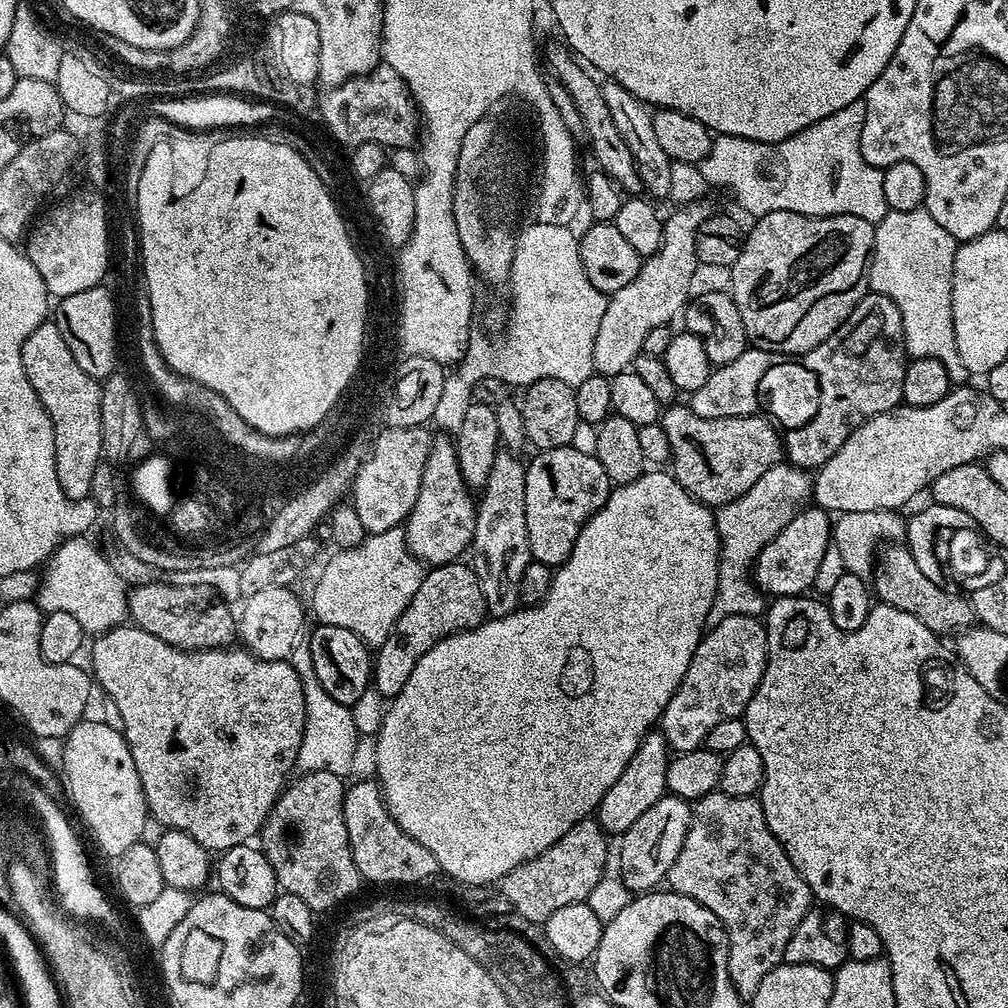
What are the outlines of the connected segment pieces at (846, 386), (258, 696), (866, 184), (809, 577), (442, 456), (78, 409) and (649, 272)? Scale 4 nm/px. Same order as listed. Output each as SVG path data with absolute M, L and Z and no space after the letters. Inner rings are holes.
M869 291L854 306L848 321L838 329L826 342L822 342L814 350L805 352L787 361L784 372L788 375L788 393L784 400L778 393L768 393L764 379L771 374L772 368L785 363L786 357L782 352L767 352L761 348L749 347L734 362L713 367L712 373L690 394L690 407L698 418L730 418L731 416L755 416L761 411L763 404L768 404L767 411L780 412L784 408L785 429L783 433L784 451L789 461L795 462L805 470L819 469L844 443L846 438L858 426L862 426L870 418L897 407L903 401L902 378L906 367L906 353L904 350L904 331L902 330L902 314L898 314L898 306L890 298L882 294Z
M135 626L109 628L108 631L99 633L93 640L96 641L92 644L90 672L95 683L99 687L101 684L105 694L116 703L116 710L120 714L121 720L119 723L122 725L124 737L132 751L151 819L164 824L160 826L165 829L177 828L190 834L190 838L194 838L194 842L198 842L216 854L239 844L249 843L259 833L264 820L276 804L277 798L280 797L281 791L289 779L288 771L291 773L296 767L296 755L298 746L302 742L304 719L306 718L304 684L296 673L296 667L287 659L268 661L256 657L247 650L239 648L239 652L236 646L210 648L203 652L184 652L180 648L162 642L162 638L158 638L154 634L146 634L146 630Z
M863 98L850 102L850 106L842 106L838 114L830 114L830 118L814 122L814 126L806 126L806 130L782 142L754 142L750 138L717 135L710 146L710 154L706 154L698 167L708 185L732 192L733 198L752 218L765 216L774 210L786 210L807 216L850 214L877 225L888 217L890 209L886 202L886 190L882 190L883 171L870 166L862 154L862 122L866 122L866 102Z
M805 506L758 554L752 565L752 578L765 597L802 596L813 587L818 566L833 543L833 525L829 513L815 506Z
M440 436L428 446L428 457L422 466L422 480L418 486L418 496L410 509L407 520L402 525L404 541L421 564L435 566L450 564L461 559L469 551L476 525L475 499L471 500L470 489L462 478L458 466L456 446L451 439Z
M54 322L39 324L22 346L22 366L38 394L54 430L54 466L68 499L87 500L92 494L94 470L102 462L101 381L96 380L70 354L62 330Z
M695 200L693 204L681 204L672 211L676 212L670 213L663 221L664 229L656 253L641 263L634 282L608 296L606 314L602 314L598 334L594 338L592 359L593 369L601 376L611 378L619 372L629 371L634 358L644 351L642 342L646 334L657 326L671 325L672 319L683 313L690 299L692 279L698 269L696 235L700 232L700 224L714 215L714 208L704 200Z

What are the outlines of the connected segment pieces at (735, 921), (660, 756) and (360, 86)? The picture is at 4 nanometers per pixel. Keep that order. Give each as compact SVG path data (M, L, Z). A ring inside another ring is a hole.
M719 790L695 801L686 842L682 842L682 850L678 850L674 866L670 866L666 884L671 891L694 898L694 902L706 906L706 910L713 912L722 922L724 935L728 938L730 978L734 990L742 998L751 998L762 978L784 963L790 934L798 930L798 922L806 918L814 904L810 886L802 874L798 874L794 862L790 862L786 850L770 830L759 799L756 796L731 796Z
M659 730L648 732L646 738L642 738L638 750L634 750L634 758L626 762L626 770L622 770L618 782L606 790L594 813L605 833L622 834L630 830L630 826L634 826L634 822L638 822L638 818L642 818L642 814L646 814L646 810L650 810L650 806L654 806L654 802L666 794L666 766L669 759L670 749L664 735Z
M381 62L373 72L350 78L323 94L320 116L329 134L340 144L355 146L361 142L378 142L385 150L410 148L421 135L422 117L412 91L394 66Z

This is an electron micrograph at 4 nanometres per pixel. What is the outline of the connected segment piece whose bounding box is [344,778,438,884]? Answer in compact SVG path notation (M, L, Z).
M369 778L347 785L344 794L344 817L346 834L350 838L350 850L365 881L373 880L376 884L420 884L432 875L437 875L434 854L414 842L414 838L410 838L410 834L406 834L406 830L402 830L402 826L394 822L375 779Z

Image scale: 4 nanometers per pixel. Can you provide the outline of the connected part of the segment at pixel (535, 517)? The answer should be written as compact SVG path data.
M571 446L545 448L535 455L524 469L526 534L530 538L533 560L559 566L570 554L584 523L604 505L614 485L595 455L581 454Z

